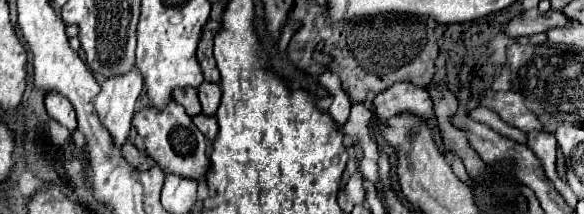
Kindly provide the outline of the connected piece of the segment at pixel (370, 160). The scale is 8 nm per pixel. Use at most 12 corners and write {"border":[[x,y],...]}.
{"border":[[353,104],[339,132],[359,148],[359,166],[379,186],[377,142],[369,132],[373,112]]}

